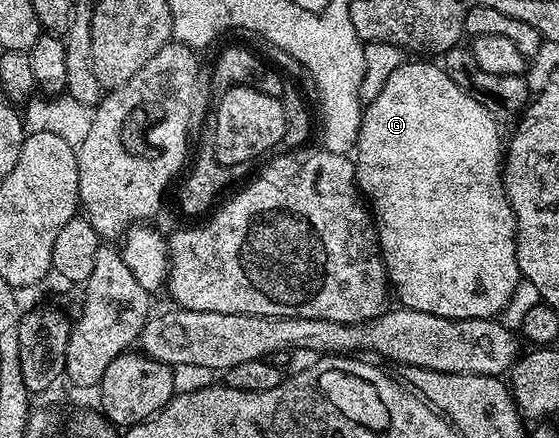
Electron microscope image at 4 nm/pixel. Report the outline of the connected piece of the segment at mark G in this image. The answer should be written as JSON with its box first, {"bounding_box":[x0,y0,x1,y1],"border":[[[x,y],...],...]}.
{"bounding_box":[354,60,518,318],"border":[[[405,60],[401,66],[394,68],[394,72],[390,72],[390,80],[382,84],[382,92],[378,92],[375,100],[365,105],[365,118],[360,121],[360,135],[354,151],[359,185],[370,202],[372,197],[375,221],[379,225],[381,222],[384,226],[382,257],[387,267],[391,289],[395,293],[396,290],[400,293],[399,305],[418,312],[430,312],[443,318],[486,318],[489,315],[499,315],[508,305],[509,296],[518,283],[514,276],[512,279],[516,262],[515,256],[512,255],[512,238],[508,238],[508,234],[512,234],[512,218],[508,218],[508,206],[504,206],[504,198],[500,198],[500,186],[496,186],[496,153],[502,149],[500,130],[496,127],[499,125],[497,119],[493,118],[492,111],[476,97],[475,93],[465,90],[442,67],[435,66],[432,62]]]}

